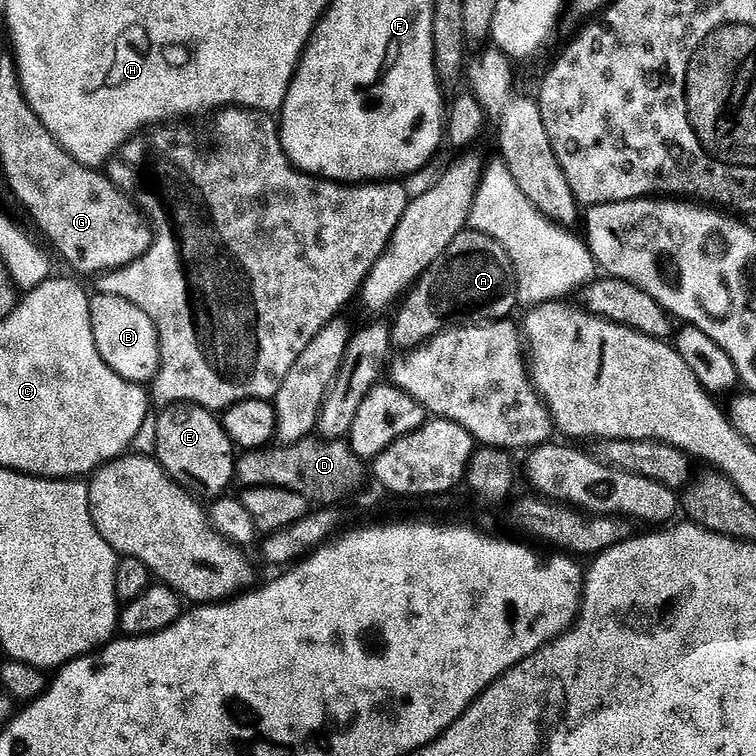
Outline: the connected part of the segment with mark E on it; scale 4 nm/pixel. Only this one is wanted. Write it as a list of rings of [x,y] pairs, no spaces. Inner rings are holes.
[[[169,404],[156,420],[156,452],[155,459],[160,461],[164,471],[176,481],[180,487],[192,493],[197,498],[223,497],[228,487],[234,484],[236,475],[237,449],[232,439],[226,434],[223,423],[218,419],[215,411],[208,411],[200,404]]]

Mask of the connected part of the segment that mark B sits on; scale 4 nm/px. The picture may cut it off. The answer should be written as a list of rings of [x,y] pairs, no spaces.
[[[99,294],[93,297],[90,300],[92,333],[98,354],[102,354],[106,366],[110,366],[110,370],[117,372],[123,380],[147,385],[160,369],[160,343],[154,322],[141,308],[122,298]]]

